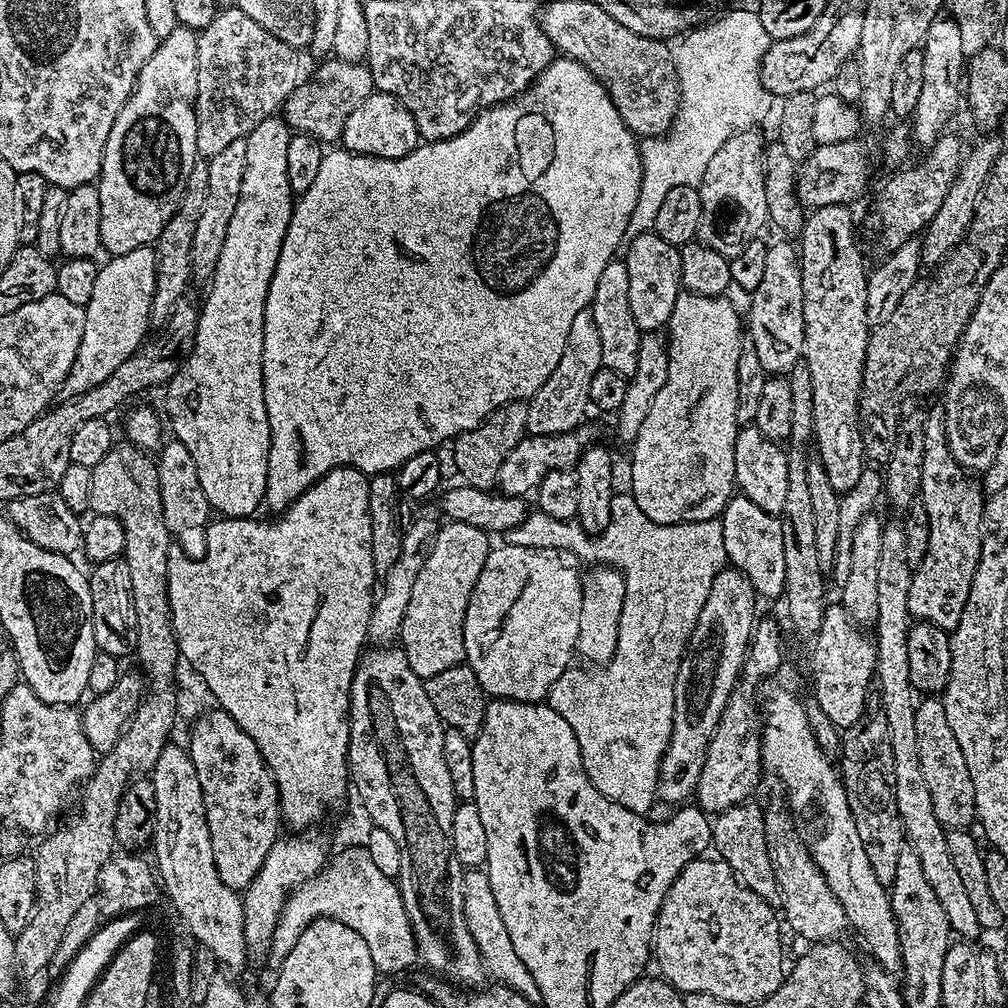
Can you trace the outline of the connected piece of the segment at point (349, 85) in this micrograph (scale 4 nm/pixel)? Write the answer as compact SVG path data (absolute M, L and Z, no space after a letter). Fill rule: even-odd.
M328 58L317 64L320 65L316 68L316 77L313 80L301 79L296 89L284 100L282 119L288 123L289 129L305 132L318 141L339 141L344 135L346 118L350 118L350 114L354 114L354 110L358 110L358 106L362 106L362 102L366 102L374 91L372 75L364 62L351 64Z

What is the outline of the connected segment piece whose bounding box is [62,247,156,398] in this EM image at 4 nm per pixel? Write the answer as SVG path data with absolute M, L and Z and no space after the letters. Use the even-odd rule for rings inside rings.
M151 247L130 250L130 254L113 256L105 259L105 264L98 267L98 279L94 281L94 294L90 302L84 305L86 326L82 330L82 342L78 346L78 354L74 358L74 366L70 366L70 374L64 380L63 391L75 398L86 394L86 390L94 390L98 382L106 382L130 354L138 351L150 332L150 306L156 290L156 253Z

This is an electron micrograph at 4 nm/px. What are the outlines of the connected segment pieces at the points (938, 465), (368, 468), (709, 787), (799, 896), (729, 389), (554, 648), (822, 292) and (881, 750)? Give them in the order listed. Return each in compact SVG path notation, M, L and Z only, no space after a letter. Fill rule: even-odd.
M936 406L932 413L924 417L925 422L925 457L922 463L922 480L919 501L926 508L930 522L930 542L926 556L912 574L910 586L910 614L917 621L933 624L943 632L951 633L964 618L966 598L970 598L970 586L974 582L974 574L978 570L978 562L982 554L982 538L984 537L984 502L985 495L979 479L973 478L962 465L950 454L950 446L946 438L944 425L944 409Z
M567 58L553 59L552 65L515 100L507 100L504 104L496 104L492 108L486 108L473 120L470 127L464 132L458 133L454 138L445 140L433 140L421 143L413 152L402 158L378 158L377 156L360 156L356 152L339 150L340 152L325 151L322 158L322 167L318 169L318 175L314 178L310 190L306 190L295 201L290 226L286 230L286 238L282 238L282 250L278 254L278 266L274 266L274 278L270 278L270 290L266 294L266 318L264 319L264 349L262 350L262 378L264 379L264 401L266 402L266 414L270 418L270 458L266 470L266 494L264 504L269 508L269 513L280 514L285 508L289 508L302 493L314 482L318 482L330 470L335 468L357 468L365 474L377 472L395 473L407 460L414 458L414 454L430 452L449 443L453 438L466 430L474 430L474 426L482 423L496 408L509 404L515 400L529 401L537 390L554 374L554 366L562 359L562 350L566 350L566 334L570 334L570 325L574 323L574 314L585 311L591 305L594 298L594 290L598 286L598 277L602 270L617 255L616 248L622 245L622 234L626 234L626 226L630 222L630 214L634 212L634 206L638 200L640 189L640 150L637 137L632 134L626 122L618 114L612 95L607 92L604 85L596 79L586 66L582 66L576 60Z
M757 619L756 627L752 629L752 640L748 644L748 654L744 658L744 670L740 674L736 689L730 694L722 710L718 726L710 738L710 746L706 750L706 758L702 762L702 772L698 774L694 800L703 812L709 814L725 812L755 797L752 795L760 784L760 776L762 777L760 762L762 720L754 707L754 697L761 685L772 678L767 676L772 676L779 670L783 660L784 648L780 645L779 626L772 620Z
M765 811L764 825L766 826L766 848L770 850L770 862L774 866L774 878L780 887L778 904L785 923L787 924L788 922L789 926L798 935L808 940L806 942L819 943L825 940L837 939L841 935L839 932L845 931L848 928L848 919L838 902L838 898L834 898L834 894L830 890L826 878L820 873L815 862L812 861L809 845L806 842L804 844L800 838L799 830L780 812Z
M687 290L681 291L679 298L674 302L674 310L666 325L668 361L670 362L666 386L662 386L662 390L658 390L658 395L654 397L654 402L650 402L650 411L646 414L646 422L642 422L642 430L638 430L636 439L631 441L630 444L630 448L632 448L632 488L630 488L630 495L634 498L634 502L638 502L638 510L642 510L642 514L646 514L646 518L650 518L659 524L715 520L728 505L728 499L734 495L736 488L734 442L738 431L736 407L738 406L738 358L740 357L740 345L742 343L742 316L741 313L740 316L736 313L735 306L728 299L727 295L703 296Z
M501 544L501 548L493 547L489 551L486 566L482 566L482 574L478 574L466 606L464 658L489 697L534 704L547 697L554 682L573 663L572 652L576 648L573 636L580 633L576 621L582 617L577 611L576 579L573 579L573 565L563 564L556 557L559 555L539 548Z
M843 204L822 206L807 213L804 228L798 237L798 263L802 274L802 318L804 319L804 355L802 362L810 370L814 385L814 422L812 438L814 452L830 486L841 494L849 492L862 478L866 467L864 443L860 433L860 383L870 335L867 320L867 282L864 256L856 241L856 228L852 225L851 207Z
M869 695L858 722L843 733L838 759L838 773L844 781L854 826L858 830L858 838L862 838L862 847L866 849L874 878L890 886L898 871L898 854L902 854L906 841L898 802L894 798L894 750L890 750L890 730L879 695Z

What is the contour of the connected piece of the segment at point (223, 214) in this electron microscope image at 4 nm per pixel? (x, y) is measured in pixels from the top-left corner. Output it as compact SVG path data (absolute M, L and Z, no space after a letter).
M244 139L230 142L219 154L207 157L210 175L206 186L206 203L202 206L202 215L198 227L194 230L194 250L192 258L192 280L211 281L222 254L222 242L226 242L226 228L230 218L234 218L234 209L238 207L238 198L242 194L242 174L246 174L246 142Z

